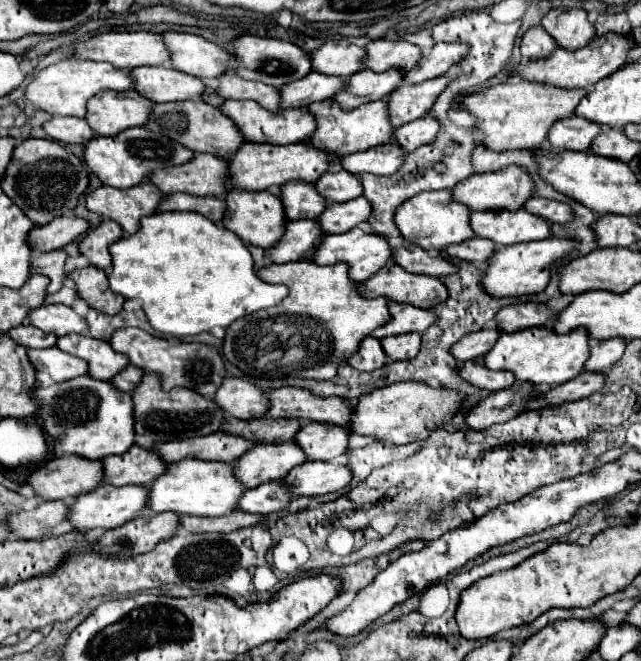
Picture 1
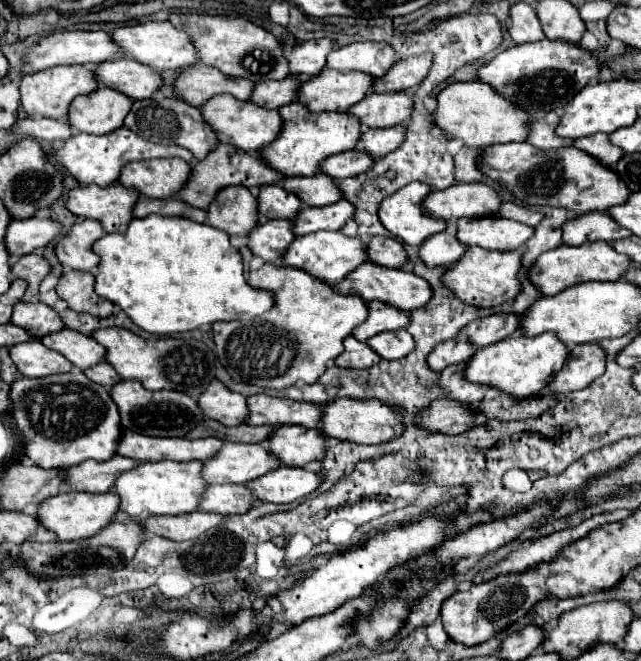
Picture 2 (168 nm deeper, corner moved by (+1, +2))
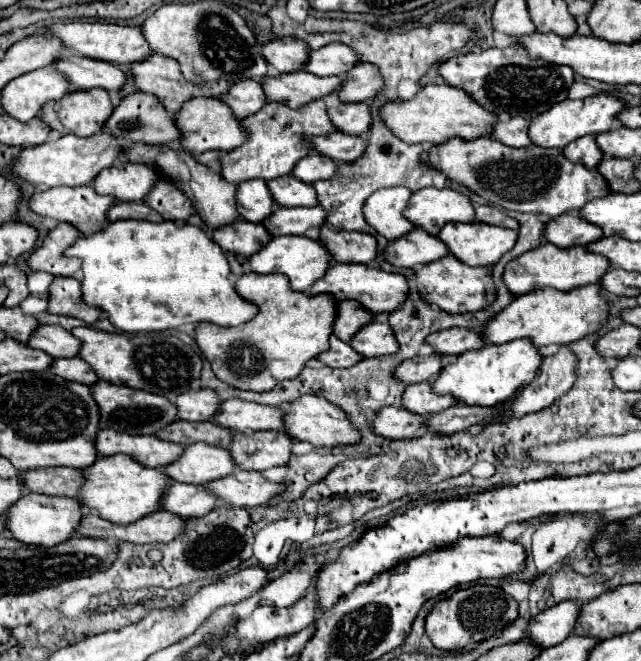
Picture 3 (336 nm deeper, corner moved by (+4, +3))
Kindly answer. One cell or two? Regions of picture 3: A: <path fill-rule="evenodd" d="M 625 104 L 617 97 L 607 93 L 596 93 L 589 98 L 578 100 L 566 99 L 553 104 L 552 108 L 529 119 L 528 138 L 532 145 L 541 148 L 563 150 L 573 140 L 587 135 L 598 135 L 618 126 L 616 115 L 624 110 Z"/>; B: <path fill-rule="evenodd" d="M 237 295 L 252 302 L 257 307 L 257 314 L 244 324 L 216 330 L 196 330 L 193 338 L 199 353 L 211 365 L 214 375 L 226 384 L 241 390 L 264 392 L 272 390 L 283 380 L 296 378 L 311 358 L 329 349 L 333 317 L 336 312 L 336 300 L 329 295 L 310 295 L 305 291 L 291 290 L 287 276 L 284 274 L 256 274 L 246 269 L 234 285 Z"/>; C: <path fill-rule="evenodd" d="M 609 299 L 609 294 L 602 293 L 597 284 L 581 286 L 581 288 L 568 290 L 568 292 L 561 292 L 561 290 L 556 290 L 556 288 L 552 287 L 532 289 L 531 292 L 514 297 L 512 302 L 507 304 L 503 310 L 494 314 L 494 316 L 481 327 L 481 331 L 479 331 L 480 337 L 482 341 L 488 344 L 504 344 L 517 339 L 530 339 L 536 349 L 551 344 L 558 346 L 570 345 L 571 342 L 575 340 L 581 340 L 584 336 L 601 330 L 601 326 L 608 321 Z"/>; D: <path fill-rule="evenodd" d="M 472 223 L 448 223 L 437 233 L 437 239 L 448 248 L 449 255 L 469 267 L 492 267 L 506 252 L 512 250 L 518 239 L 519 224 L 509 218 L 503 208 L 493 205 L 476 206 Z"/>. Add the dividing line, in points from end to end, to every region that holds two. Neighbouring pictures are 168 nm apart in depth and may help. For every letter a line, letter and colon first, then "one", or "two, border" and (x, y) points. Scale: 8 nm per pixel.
A: one
B: one
C: one
D: two, border (475, 221), (508, 227), (516, 231)

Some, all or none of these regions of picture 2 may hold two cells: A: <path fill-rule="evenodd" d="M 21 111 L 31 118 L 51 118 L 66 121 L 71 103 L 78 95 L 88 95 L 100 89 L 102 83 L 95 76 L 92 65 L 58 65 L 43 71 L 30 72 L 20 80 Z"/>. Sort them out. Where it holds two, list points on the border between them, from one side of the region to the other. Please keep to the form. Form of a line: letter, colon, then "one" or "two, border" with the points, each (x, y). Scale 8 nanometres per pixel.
A: one

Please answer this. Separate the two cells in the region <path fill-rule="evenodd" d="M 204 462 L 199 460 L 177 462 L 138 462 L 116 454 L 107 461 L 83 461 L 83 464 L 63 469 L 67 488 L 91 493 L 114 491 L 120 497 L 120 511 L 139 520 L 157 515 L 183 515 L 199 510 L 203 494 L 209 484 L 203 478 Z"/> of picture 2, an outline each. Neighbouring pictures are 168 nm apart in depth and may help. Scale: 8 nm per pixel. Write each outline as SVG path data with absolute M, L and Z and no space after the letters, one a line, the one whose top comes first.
M116 454L107 461L83 461L83 464L63 469L67 488L91 493L105 493L115 488L116 481L123 473L135 469L138 461Z
M199 460L177 462L139 462L135 469L123 473L112 489L120 497L120 511L139 520L157 515L183 515L199 510L203 494L209 484L203 478L204 462Z

